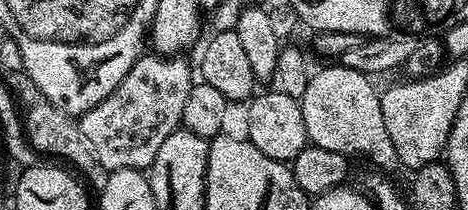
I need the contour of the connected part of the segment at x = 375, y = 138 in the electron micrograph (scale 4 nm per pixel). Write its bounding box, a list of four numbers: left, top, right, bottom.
[301,63,400,172]

